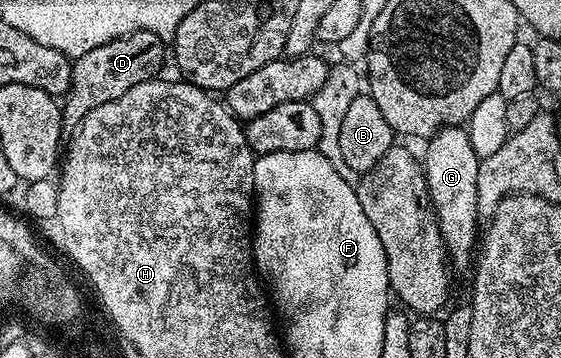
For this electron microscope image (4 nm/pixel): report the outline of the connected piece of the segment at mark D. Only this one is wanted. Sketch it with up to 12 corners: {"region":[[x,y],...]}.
{"region":[[137,30],[73,59],[63,127],[163,73],[168,50]]}

